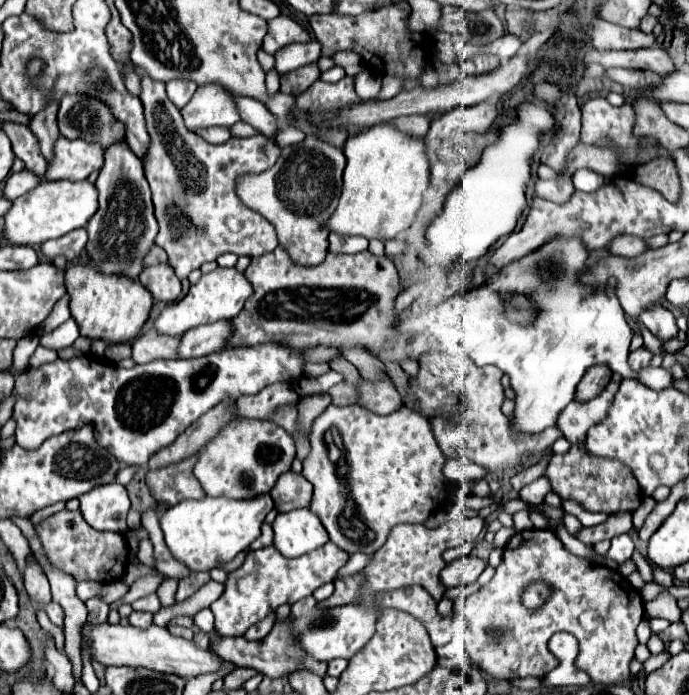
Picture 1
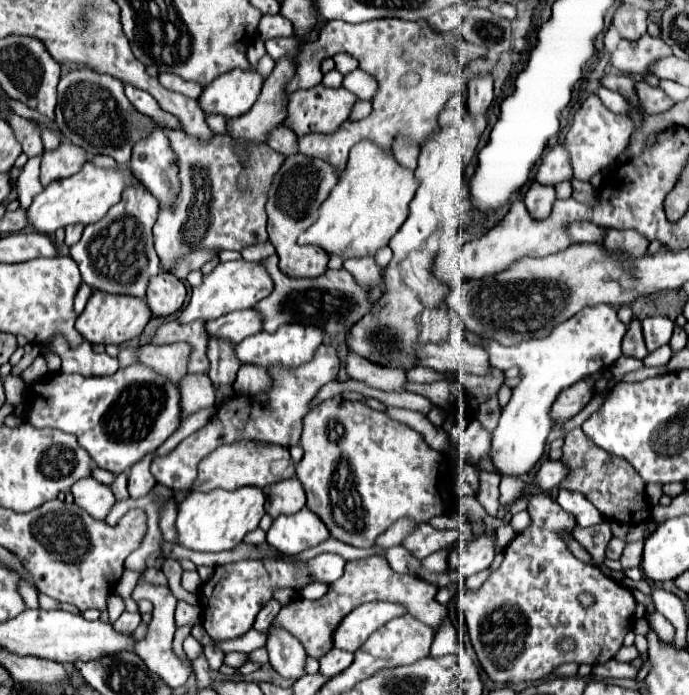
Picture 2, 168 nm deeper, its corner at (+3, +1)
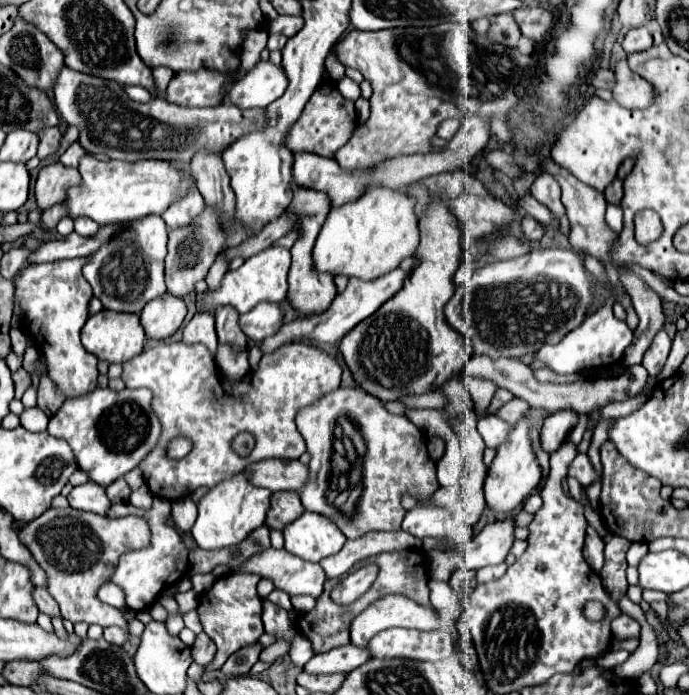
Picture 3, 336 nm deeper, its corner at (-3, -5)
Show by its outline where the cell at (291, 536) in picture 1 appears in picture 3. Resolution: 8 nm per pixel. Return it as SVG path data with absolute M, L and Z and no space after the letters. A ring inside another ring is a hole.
M305 511L283 529L285 549L305 561L321 561L345 545L345 535L325 515Z

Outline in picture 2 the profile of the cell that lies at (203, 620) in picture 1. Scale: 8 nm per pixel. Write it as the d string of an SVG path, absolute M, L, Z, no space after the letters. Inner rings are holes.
M179 601L177 603L177 611L175 611L175 619L177 619L177 625L183 627L183 625L191 625L191 623L201 623L201 607L199 605L189 605L185 601Z

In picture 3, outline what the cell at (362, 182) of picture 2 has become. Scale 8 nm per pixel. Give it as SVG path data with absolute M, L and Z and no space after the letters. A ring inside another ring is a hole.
M373 187L357 201L331 209L313 247L313 269L365 281L397 269L405 257L413 257L417 251L419 227L413 205L415 201L405 191Z

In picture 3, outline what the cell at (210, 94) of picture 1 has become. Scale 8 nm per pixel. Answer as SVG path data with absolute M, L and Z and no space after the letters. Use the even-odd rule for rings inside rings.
M259 61L245 77L233 83L231 91L227 93L227 101L241 109L265 109L285 93L287 83L289 81L281 65Z

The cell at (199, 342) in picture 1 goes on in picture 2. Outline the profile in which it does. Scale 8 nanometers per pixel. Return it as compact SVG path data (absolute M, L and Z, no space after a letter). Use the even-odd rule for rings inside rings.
M245 309L239 313L227 313L215 321L205 323L205 333L209 339L225 339L231 343L239 343L245 337L261 331L261 317L253 309Z

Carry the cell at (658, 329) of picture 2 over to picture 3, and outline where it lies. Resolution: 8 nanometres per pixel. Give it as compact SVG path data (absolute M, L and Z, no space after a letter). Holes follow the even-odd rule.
M659 331L651 343L651 347L645 351L643 355L643 361L641 365L649 371L651 377L659 375L665 361L667 361L667 355L669 355L669 349L671 349L671 337L667 335L667 331Z

